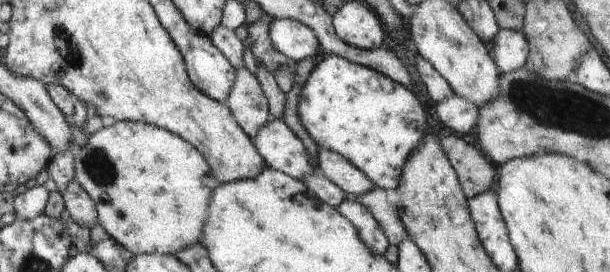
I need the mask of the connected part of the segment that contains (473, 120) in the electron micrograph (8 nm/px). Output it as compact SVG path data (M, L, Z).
M456 93L437 104L438 118L456 134L467 134L475 130L478 124L478 109L466 98L456 96Z

